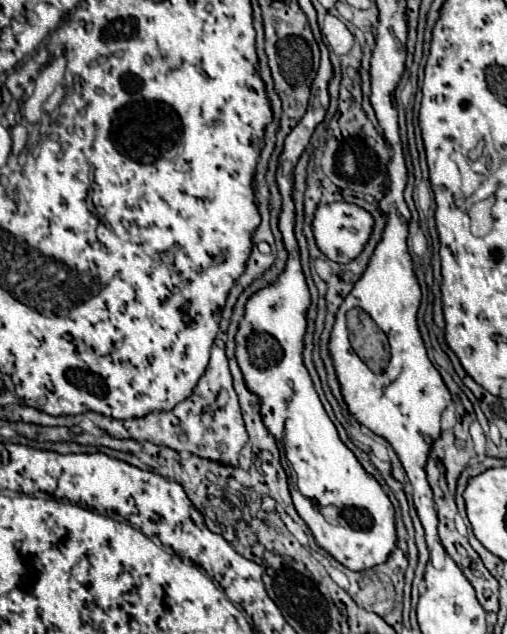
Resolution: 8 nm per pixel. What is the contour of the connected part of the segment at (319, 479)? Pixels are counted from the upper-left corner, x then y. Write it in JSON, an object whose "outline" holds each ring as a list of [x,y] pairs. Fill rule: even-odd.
{"outline":[[[322,44],[324,60],[320,60],[320,70],[314,80],[310,96],[310,112],[302,118],[302,124],[290,132],[284,142],[284,152],[278,166],[278,188],[282,192],[282,214],[280,230],[284,236],[284,246],[288,250],[286,270],[280,274],[278,282],[270,288],[258,290],[246,304],[244,318],[236,334],[236,360],[244,374],[246,386],[260,398],[260,412],[264,424],[280,442],[282,466],[290,474],[290,494],[300,518],[308,524],[316,542],[328,550],[340,564],[360,572],[384,564],[392,550],[396,548],[396,526],[394,526],[394,506],[384,494],[382,486],[374,476],[370,476],[352,450],[340,440],[336,426],[328,418],[316,390],[314,382],[304,366],[304,334],[306,334],[306,310],[310,306],[310,292],[300,266],[298,242],[294,236],[294,166],[310,142],[312,132],[324,120],[330,104],[328,84],[332,80],[332,64],[328,58],[328,48]],[[312,500],[322,506],[338,506],[338,520],[328,522],[314,506]]]}

